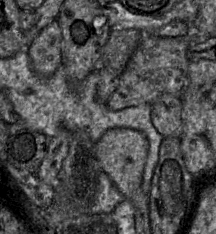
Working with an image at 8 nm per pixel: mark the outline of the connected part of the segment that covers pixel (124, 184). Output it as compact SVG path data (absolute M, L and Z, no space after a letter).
M130 128L109 129L95 143L95 156L102 171L108 175L125 199L130 199L141 186L148 151L147 137L142 132Z

